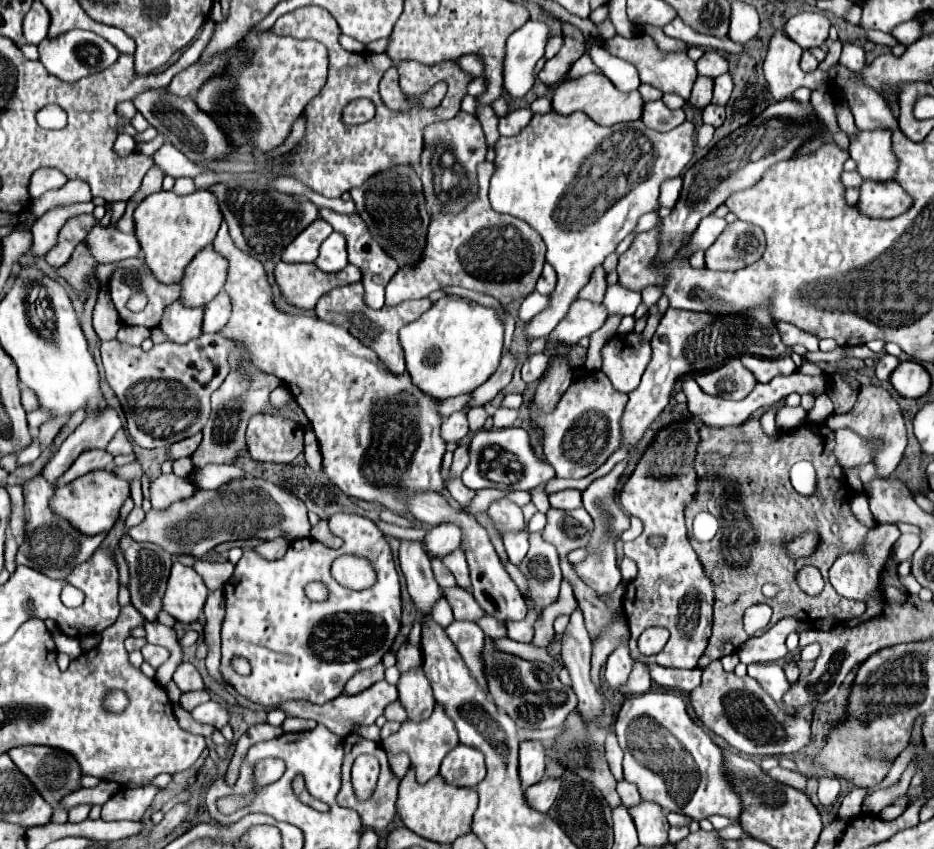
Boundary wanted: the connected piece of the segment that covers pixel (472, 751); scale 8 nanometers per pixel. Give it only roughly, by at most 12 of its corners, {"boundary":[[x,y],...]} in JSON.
{"boundary":[[456,745],[440,775],[458,787],[486,777],[482,751]]}

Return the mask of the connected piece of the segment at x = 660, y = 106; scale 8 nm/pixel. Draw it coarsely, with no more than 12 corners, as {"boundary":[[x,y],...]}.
{"boundary":[[664,101],[644,105],[642,121],[656,131],[670,131],[686,121],[684,109]]}

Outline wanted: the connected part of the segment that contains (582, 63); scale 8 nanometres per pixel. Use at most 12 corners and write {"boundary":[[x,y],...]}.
{"boundary":[[584,53],[572,65],[566,77],[580,77],[590,71],[600,71]]}

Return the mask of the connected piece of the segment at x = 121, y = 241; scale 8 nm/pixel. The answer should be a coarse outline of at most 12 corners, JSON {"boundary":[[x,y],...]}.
{"boundary":[[98,225],[86,237],[100,263],[140,255],[136,235]]}

